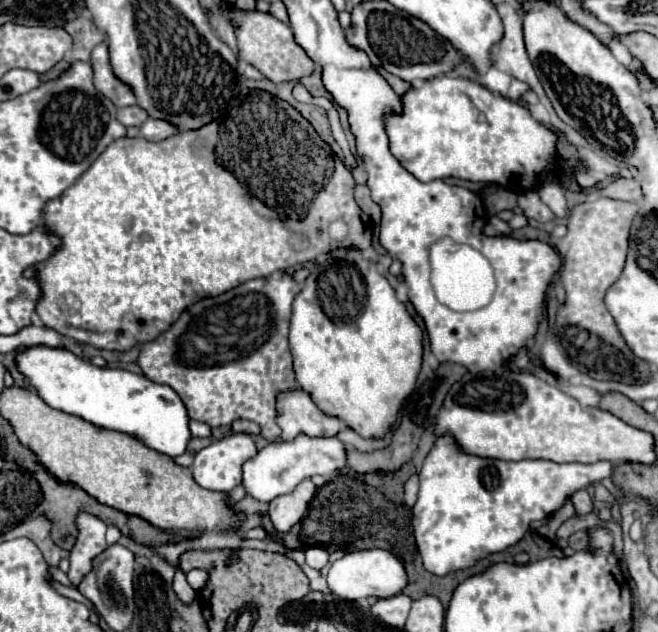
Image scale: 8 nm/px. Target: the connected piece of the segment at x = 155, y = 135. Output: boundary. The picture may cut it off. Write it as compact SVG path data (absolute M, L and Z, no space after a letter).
M148 119L142 127L140 127L140 135L144 137L144 139L148 139L148 141L162 141L162 139L166 139L166 137L170 137L170 135L174 135L176 133L176 129L170 125L170 123L166 123L166 121L158 121L158 119Z

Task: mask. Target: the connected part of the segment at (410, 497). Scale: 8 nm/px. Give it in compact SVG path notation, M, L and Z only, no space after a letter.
M412 475L404 485L404 501L406 501L408 507L414 505L416 495L418 495L418 475Z

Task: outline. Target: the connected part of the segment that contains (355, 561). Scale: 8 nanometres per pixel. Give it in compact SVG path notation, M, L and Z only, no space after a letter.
M384 549L352 551L330 565L326 581L330 591L346 601L360 601L366 597L384 599L384 597L402 593L402 589L406 587L406 571L404 571L404 565L390 551L384 551Z

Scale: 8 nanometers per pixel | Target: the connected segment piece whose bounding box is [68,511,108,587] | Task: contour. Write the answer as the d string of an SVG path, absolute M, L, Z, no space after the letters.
M82 511L78 513L76 525L80 535L74 549L70 551L70 569L68 569L68 579L72 587L80 585L80 581L92 571L94 557L98 557L108 547L104 541L104 535L106 535L104 521Z

